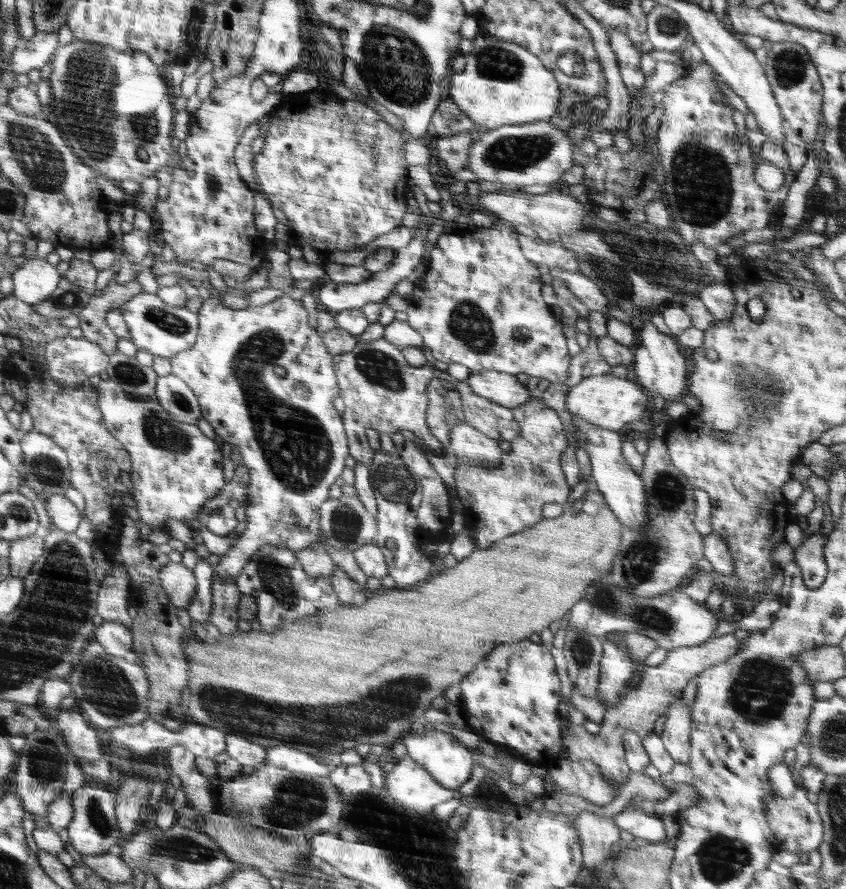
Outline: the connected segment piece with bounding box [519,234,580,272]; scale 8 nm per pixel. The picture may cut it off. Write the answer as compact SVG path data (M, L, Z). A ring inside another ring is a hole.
M519 235L522 255L532 263L554 266L566 271L578 271L577 259L565 248L556 244L535 242L533 239Z

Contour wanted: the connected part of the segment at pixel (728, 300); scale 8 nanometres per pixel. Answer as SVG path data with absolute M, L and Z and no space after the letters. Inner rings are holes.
M714 282L702 286L698 297L714 319L729 321L732 317L734 294L729 285Z

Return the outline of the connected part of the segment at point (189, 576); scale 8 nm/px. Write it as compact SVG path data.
M170 561L164 568L160 569L160 584L168 596L168 600L179 608L187 608L192 602L198 584L192 569L187 568L184 563Z

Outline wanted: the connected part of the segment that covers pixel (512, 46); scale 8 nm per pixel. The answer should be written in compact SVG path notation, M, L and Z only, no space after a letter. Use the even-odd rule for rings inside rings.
M479 32L473 42L475 46L465 56L466 65L463 72L451 75L448 98L474 123L492 130L502 125L546 120L561 116L565 112L567 106L563 103L564 98L560 93L558 80L535 54L528 52L515 42L508 42L506 39L500 40L498 37L484 32Z

